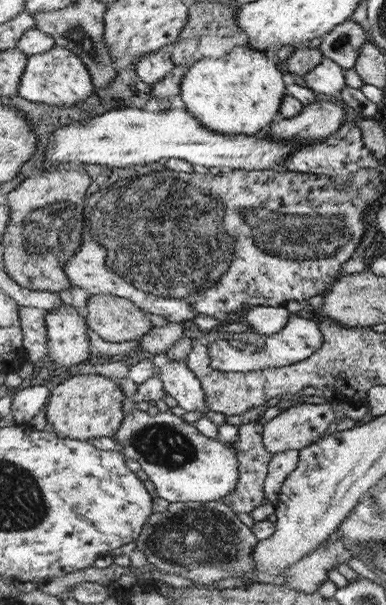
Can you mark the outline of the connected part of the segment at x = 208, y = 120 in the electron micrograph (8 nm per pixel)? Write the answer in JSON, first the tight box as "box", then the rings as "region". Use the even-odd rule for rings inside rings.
{"box":[180,44,288,134],"region":[[[248,44],[232,49],[228,55],[222,59],[202,57],[194,63],[186,75],[181,80],[180,98],[184,101],[184,109],[192,112],[197,120],[201,121],[206,128],[213,129],[214,132],[222,134],[257,134],[267,130],[272,124],[274,116],[281,108],[281,102],[286,92],[288,81],[284,76],[280,65],[270,62],[265,52],[251,48]]]}

